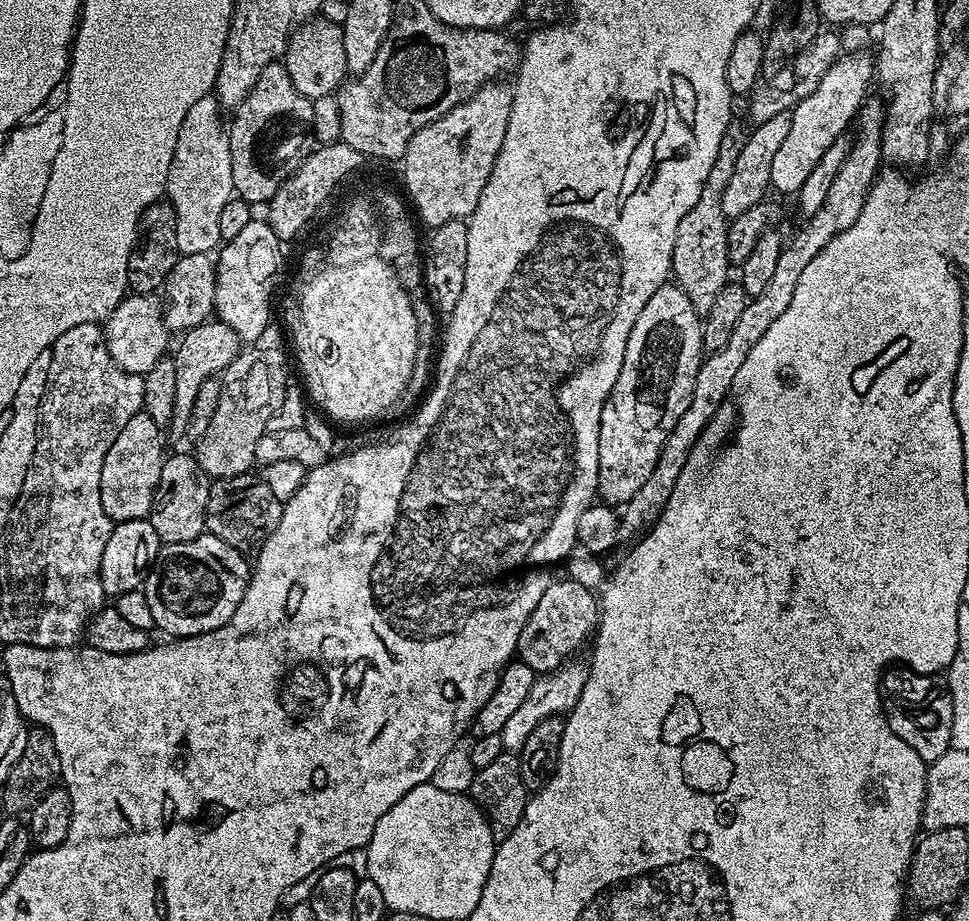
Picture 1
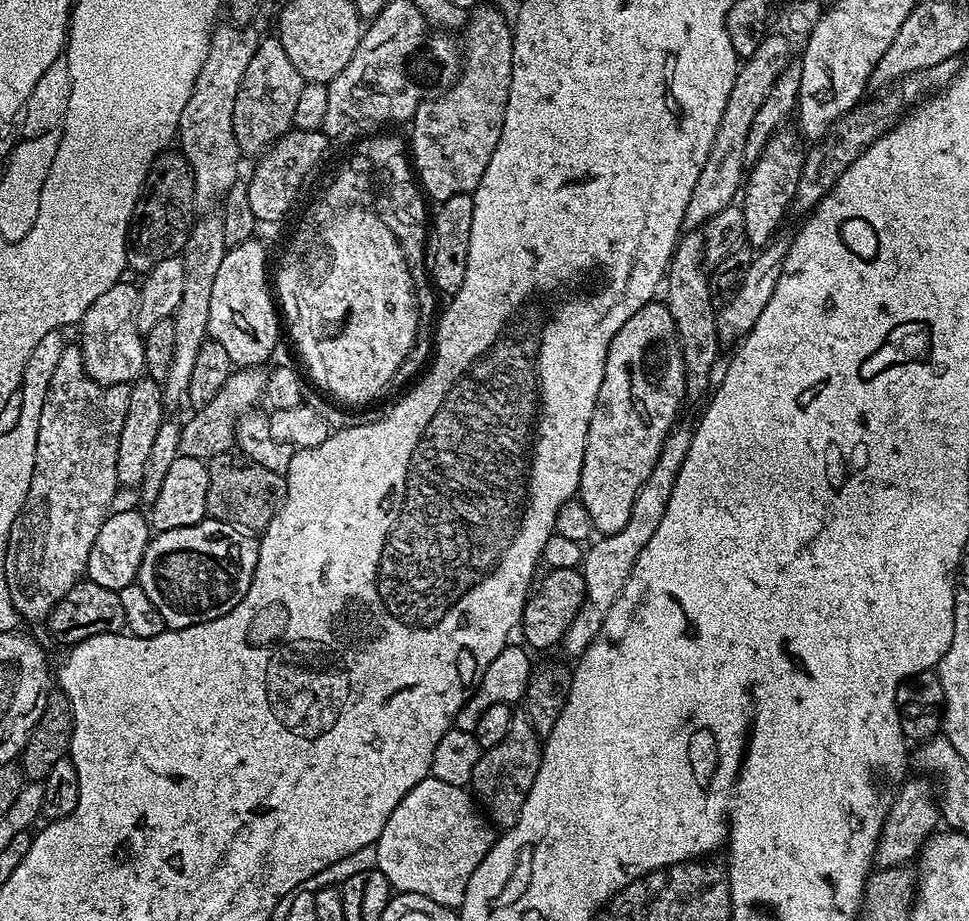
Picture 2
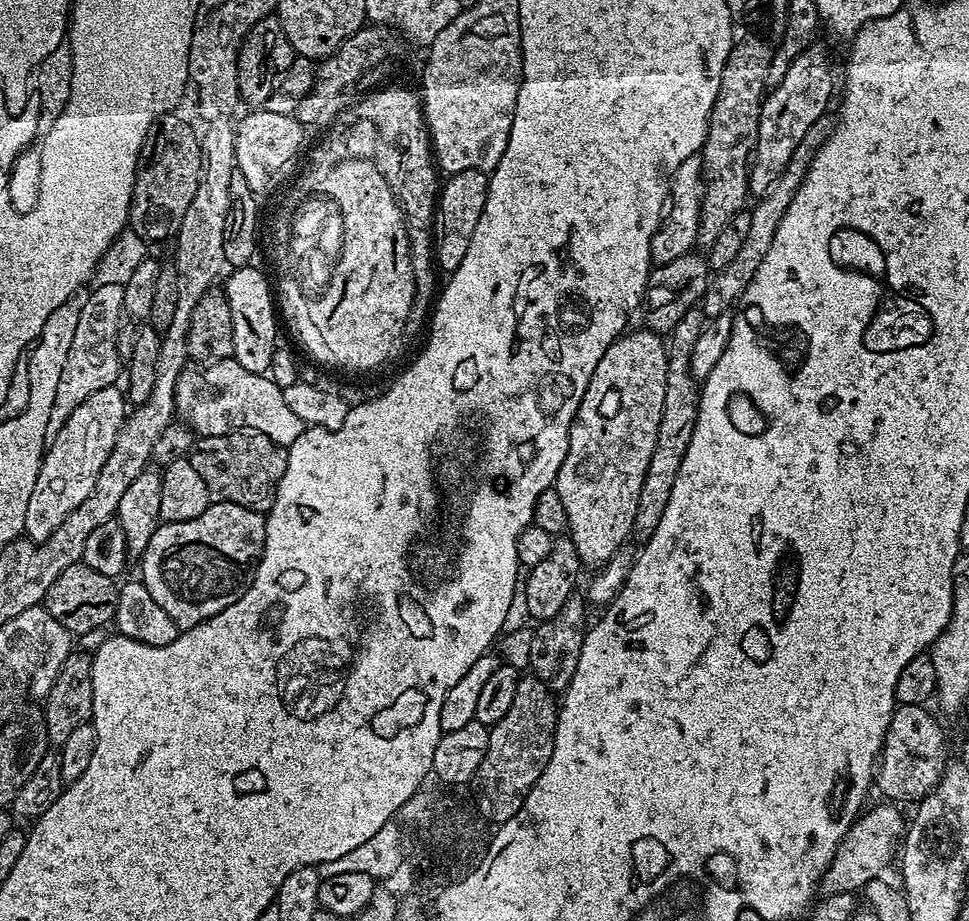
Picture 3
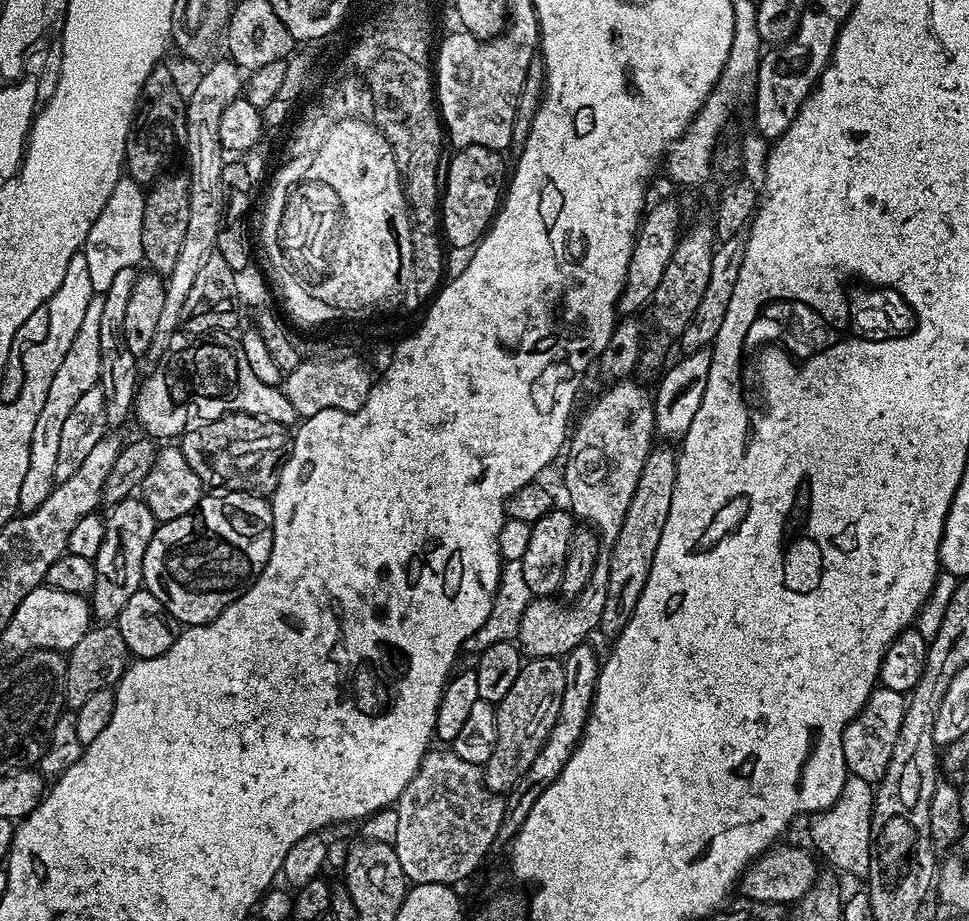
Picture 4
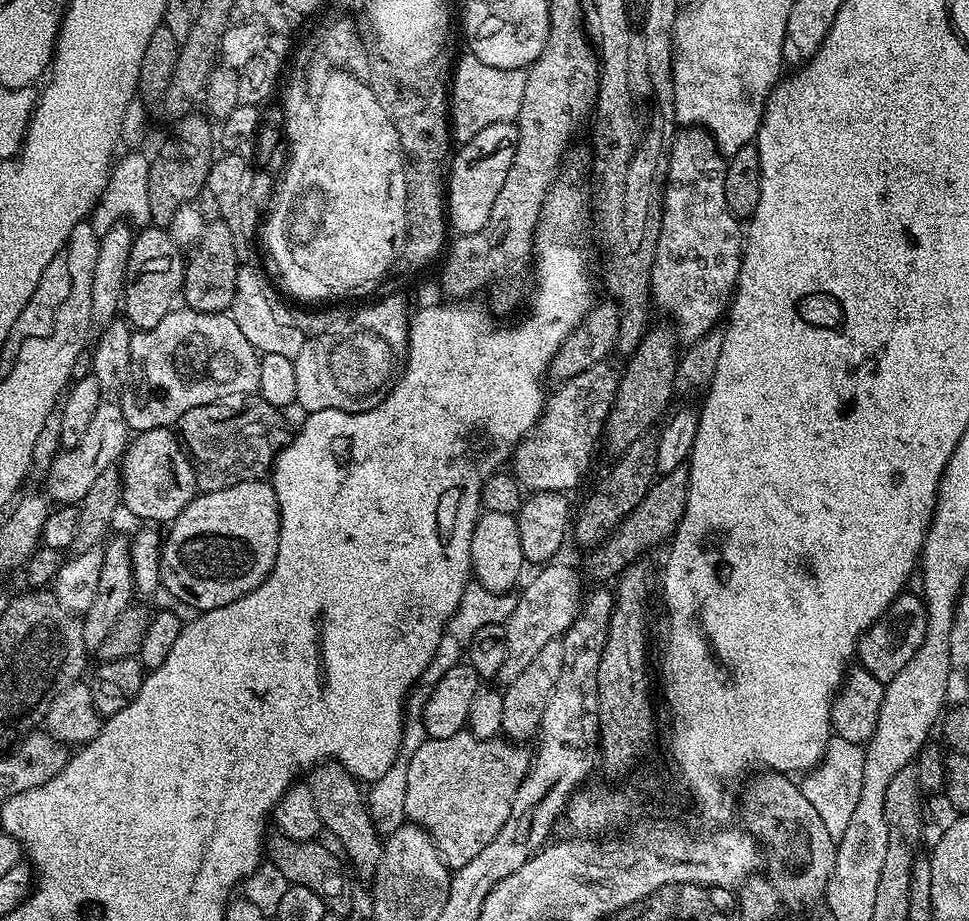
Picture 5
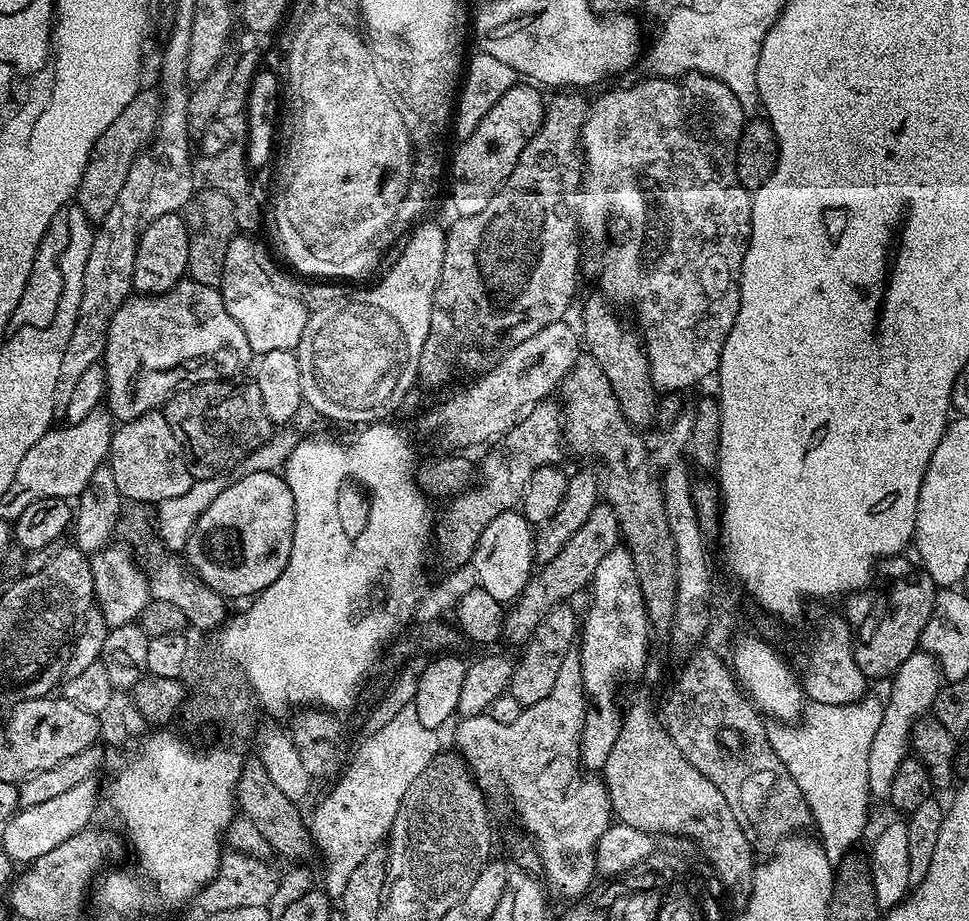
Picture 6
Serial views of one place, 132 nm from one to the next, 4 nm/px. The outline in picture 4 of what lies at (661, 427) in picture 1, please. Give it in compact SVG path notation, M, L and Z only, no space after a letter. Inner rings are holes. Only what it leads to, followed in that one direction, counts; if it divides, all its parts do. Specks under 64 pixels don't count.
M620 378L609 383L612 385L593 402L592 408L581 414L580 421L578 416L566 444L568 461L564 464L564 488L568 491L567 507L606 544L615 541L622 528L642 466L654 447L654 396L634 381ZM601 558L595 564L590 584L582 594L575 597L574 604L561 605L559 599L553 597L535 597L522 616L518 637L519 647L525 655L536 659L538 657L562 658L580 644L585 643L588 634L599 627L602 609L606 604L607 583L609 582L609 564Z

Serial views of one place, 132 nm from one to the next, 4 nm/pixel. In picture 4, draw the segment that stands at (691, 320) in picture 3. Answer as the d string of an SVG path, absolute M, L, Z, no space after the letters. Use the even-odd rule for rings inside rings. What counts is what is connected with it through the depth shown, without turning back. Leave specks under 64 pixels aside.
M664 446L668 448L653 447L652 453L646 458L646 462L642 466L642 474L638 478L638 486L634 490L634 494L630 498L630 510L626 510L625 520L622 522L622 528L618 531L615 541L610 544L612 554L607 555L609 564L609 582L607 583L606 604L602 609L602 616L599 625L599 631L604 631L608 638L614 638L626 626L626 622L630 622L630 618L634 614L634 606L638 606L638 598L642 598L642 586L646 586L646 578L650 574L650 566L654 562L654 550L658 550L658 542L662 538L662 526L666 526L666 514L670 514L670 498L674 498L674 478L678 478L678 466L676 465L677 449L672 446Z

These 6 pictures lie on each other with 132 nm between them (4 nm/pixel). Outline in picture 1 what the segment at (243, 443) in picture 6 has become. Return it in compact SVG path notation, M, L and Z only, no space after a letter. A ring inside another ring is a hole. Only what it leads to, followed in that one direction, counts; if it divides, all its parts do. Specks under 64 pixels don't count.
M247 474L225 480L213 479L210 498L206 502L204 526L207 535L222 538L222 542L245 554L259 549L264 540L270 538L274 530L278 530L278 522L284 513L284 504L274 498L270 486L266 486L266 482L259 475L254 475Z

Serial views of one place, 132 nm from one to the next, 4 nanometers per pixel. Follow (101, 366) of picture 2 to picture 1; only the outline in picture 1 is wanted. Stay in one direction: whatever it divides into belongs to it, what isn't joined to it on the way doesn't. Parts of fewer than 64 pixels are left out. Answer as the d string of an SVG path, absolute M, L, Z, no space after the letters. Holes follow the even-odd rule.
M125 295L121 304L109 314L107 320L103 321L102 327L106 350L110 350L110 358L114 358L117 366L130 374L144 376L169 351L167 348L170 333L164 325L164 305L159 295Z

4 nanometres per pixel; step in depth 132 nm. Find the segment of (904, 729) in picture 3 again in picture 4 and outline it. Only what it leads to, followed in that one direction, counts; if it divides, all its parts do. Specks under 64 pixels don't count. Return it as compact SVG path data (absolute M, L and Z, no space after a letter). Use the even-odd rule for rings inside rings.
M883 686L877 687L866 706L856 715L856 719L844 727L842 734L842 754L851 775L862 778L873 786L880 783L886 774L886 766L890 766L890 754L894 754L894 742L898 742L898 734L902 730L902 718L906 707L906 696L903 692L895 692Z

